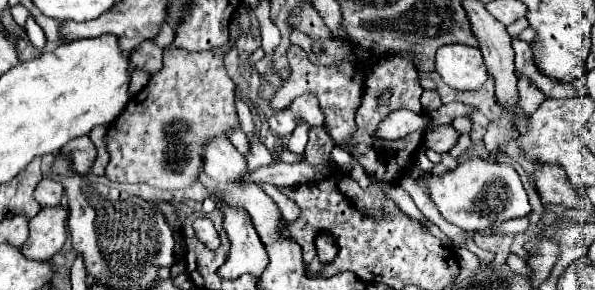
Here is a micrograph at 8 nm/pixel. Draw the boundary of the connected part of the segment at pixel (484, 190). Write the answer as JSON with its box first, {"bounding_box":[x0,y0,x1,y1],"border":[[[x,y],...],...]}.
{"bounding_box":[403,159,531,231],"border":[[[467,159],[457,169],[447,171],[443,175],[425,175],[413,165],[403,177],[425,177],[429,181],[429,193],[439,213],[451,225],[457,225],[465,231],[481,231],[495,223],[503,223],[507,219],[527,217],[531,213],[527,193],[521,185],[519,175],[511,165],[503,165],[497,161],[483,159]]]}

